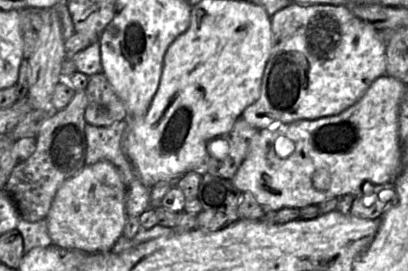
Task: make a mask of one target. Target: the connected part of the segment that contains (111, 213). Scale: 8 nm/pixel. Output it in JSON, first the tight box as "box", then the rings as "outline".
{"box":[47,160,127,253],"outline":[[[102,160],[85,165],[57,191],[47,217],[48,233],[53,244],[87,253],[111,251],[123,235],[127,222],[127,185],[114,164]]]}

